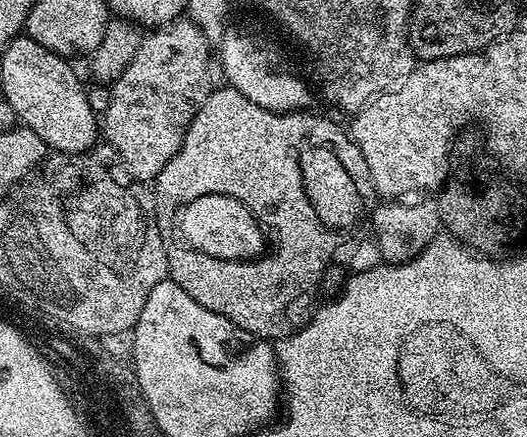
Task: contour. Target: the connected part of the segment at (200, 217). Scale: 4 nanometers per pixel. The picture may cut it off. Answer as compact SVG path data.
M223 194L196 196L176 215L176 230L182 233L181 241L196 252L204 252L209 258L249 262L251 258L262 257L268 246L264 227L254 213L240 200Z

